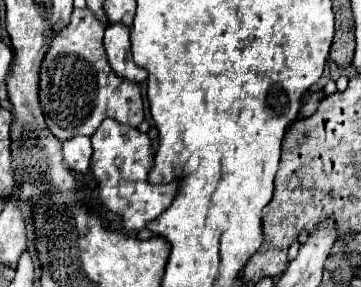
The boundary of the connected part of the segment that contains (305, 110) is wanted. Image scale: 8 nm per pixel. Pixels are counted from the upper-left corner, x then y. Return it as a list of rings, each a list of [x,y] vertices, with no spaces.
[[[316,90],[316,92],[312,92],[312,96],[306,100],[306,104],[302,106],[302,110],[300,110],[300,118],[308,118],[308,116],[312,116],[316,110],[318,110],[318,104],[320,104],[320,100],[324,98],[324,92],[322,90]]]

